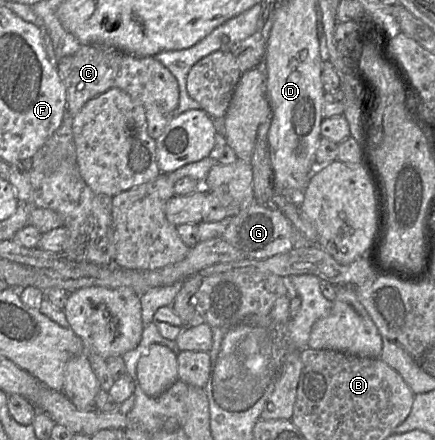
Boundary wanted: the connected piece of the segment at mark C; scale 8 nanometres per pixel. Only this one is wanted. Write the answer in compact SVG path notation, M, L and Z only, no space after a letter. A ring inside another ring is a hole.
M81 45L78 51L57 60L57 70L66 89L67 114L75 117L91 99L117 88L146 106L158 105L174 112L179 105L177 79L155 57L139 57L112 47Z

